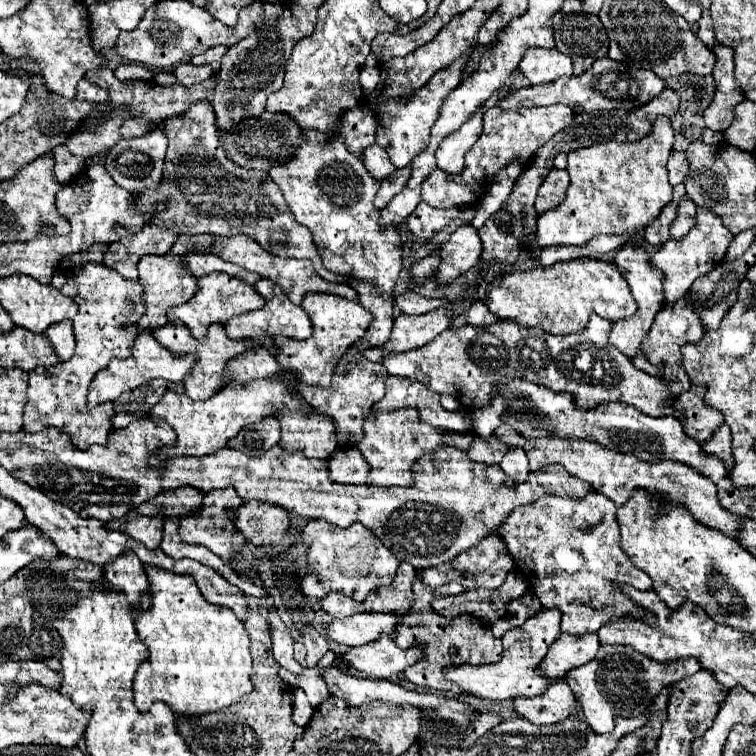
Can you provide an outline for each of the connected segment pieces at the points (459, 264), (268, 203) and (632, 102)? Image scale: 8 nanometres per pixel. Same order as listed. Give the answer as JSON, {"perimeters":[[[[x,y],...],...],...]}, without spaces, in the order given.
{"perimeters":[[[[460,225],[452,235],[450,241],[442,245],[440,251],[440,265],[436,269],[436,281],[446,283],[460,275],[464,275],[470,267],[480,261],[482,241],[472,225]]],[[[200,101],[194,103],[184,115],[180,117],[172,117],[164,123],[164,133],[168,137],[168,153],[166,153],[166,163],[164,163],[164,177],[162,183],[156,191],[146,191],[142,195],[134,195],[140,211],[150,209],[156,201],[164,201],[168,207],[160,213],[154,215],[152,223],[144,225],[142,231],[134,233],[128,237],[128,243],[122,247],[120,253],[114,251],[106,251],[104,255],[104,265],[118,271],[124,279],[136,281],[138,279],[138,271],[136,271],[136,263],[142,255],[146,253],[156,253],[156,255],[166,255],[170,253],[174,239],[178,239],[178,235],[200,235],[200,233],[212,233],[212,235],[224,235],[224,237],[232,237],[238,233],[244,233],[252,239],[256,239],[266,251],[280,255],[280,257],[298,257],[298,259],[310,259],[314,263],[314,269],[318,271],[320,277],[324,277],[326,281],[336,281],[336,283],[344,283],[344,277],[340,275],[332,275],[322,267],[320,255],[312,243],[312,235],[310,231],[306,231],[306,227],[298,225],[294,221],[294,215],[290,213],[282,191],[278,189],[278,185],[270,179],[270,175],[266,171],[248,171],[238,167],[236,163],[232,163],[226,153],[222,151],[220,143],[218,143],[218,129],[214,125],[214,111],[212,105],[208,101]]],[[[602,57],[602,59],[594,61],[590,71],[584,71],[578,77],[566,77],[566,79],[558,79],[554,83],[548,83],[548,85],[532,85],[532,87],[524,87],[524,89],[518,89],[518,91],[510,91],[496,105],[500,105],[502,109],[510,109],[510,111],[518,109],[518,107],[554,105],[554,103],[564,103],[574,113],[606,111],[606,109],[626,109],[626,111],[630,111],[630,109],[640,107],[640,105],[652,101],[654,97],[658,97],[664,91],[664,87],[666,87],[664,79],[654,75],[654,71],[648,71],[648,69],[618,71],[616,61],[612,61],[610,57]]]]}

